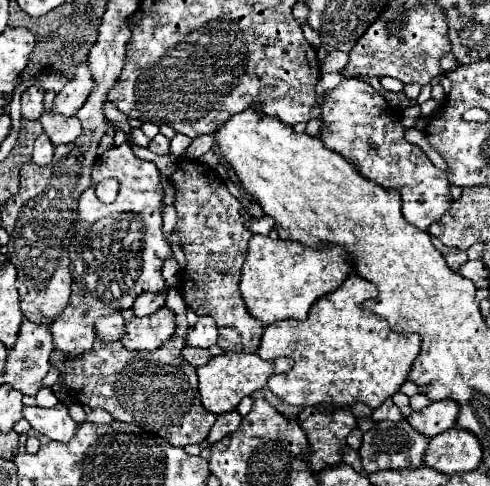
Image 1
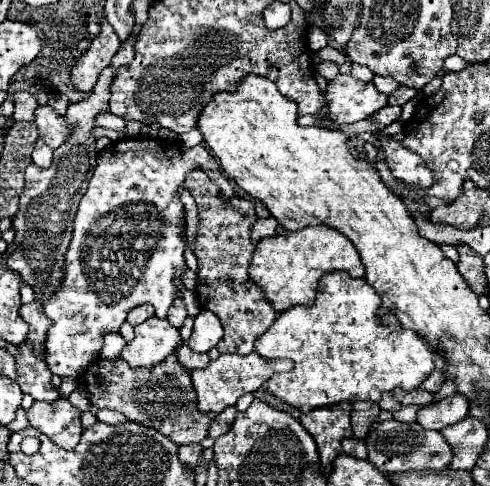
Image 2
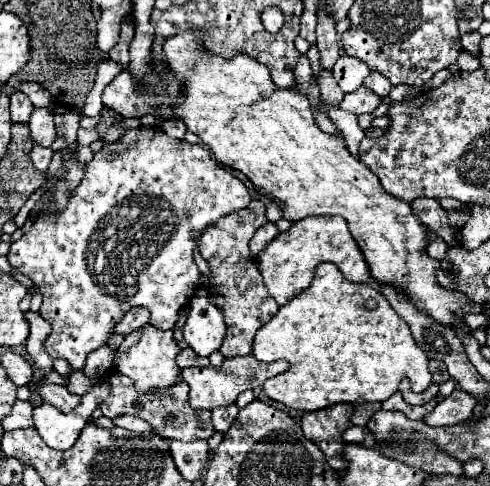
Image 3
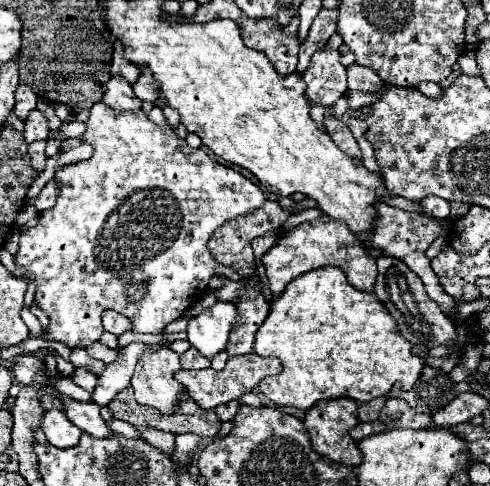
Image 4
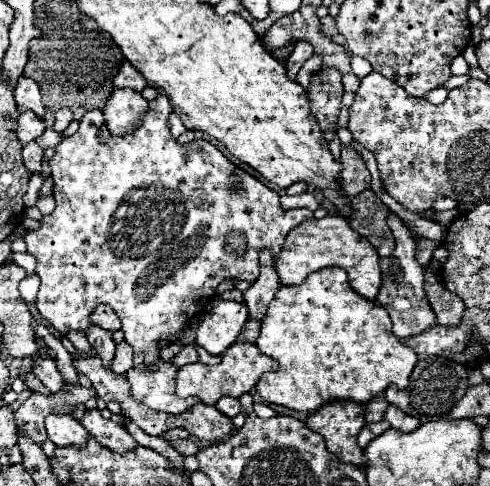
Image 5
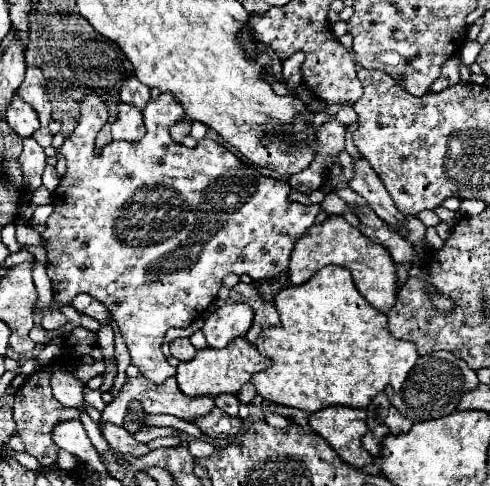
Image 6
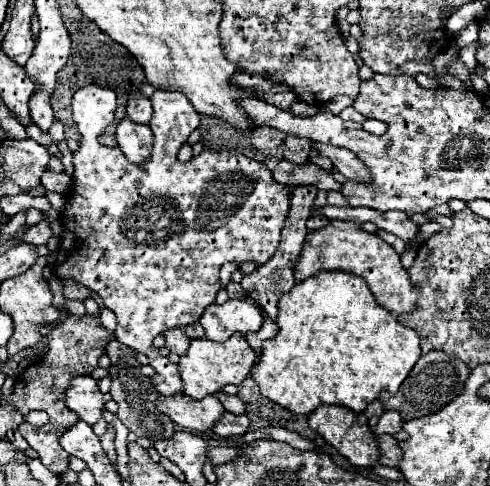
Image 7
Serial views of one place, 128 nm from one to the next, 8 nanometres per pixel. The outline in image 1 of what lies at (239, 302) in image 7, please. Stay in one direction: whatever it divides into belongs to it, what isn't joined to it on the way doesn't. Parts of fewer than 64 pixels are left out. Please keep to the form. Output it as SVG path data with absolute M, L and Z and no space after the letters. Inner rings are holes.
M200 316L196 326L188 330L186 344L196 348L210 348L216 344L216 338L218 338L218 328L212 316Z

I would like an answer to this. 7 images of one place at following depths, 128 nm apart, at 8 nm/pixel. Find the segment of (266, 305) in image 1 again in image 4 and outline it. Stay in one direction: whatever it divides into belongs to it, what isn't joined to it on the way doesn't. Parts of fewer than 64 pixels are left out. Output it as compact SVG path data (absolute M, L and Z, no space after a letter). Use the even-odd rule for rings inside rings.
M316 220L314 224L312 224L312 222L304 222L304 224L296 226L296 228L292 228L288 234L284 234L284 236L264 254L262 262L264 262L264 268L266 268L266 276L268 276L268 286L270 286L270 290L272 290L274 296L278 296L278 294L286 288L286 284L288 284L290 280L294 280L296 276L306 274L306 272L310 272L310 270L314 270L314 268L322 268L322 266L338 266L338 268L342 268L342 270L346 272L348 282L350 282L356 290L362 290L362 292L364 292L364 290L366 290L366 292L372 292L372 288L374 288L374 284L376 284L376 276L378 276L378 272L376 272L376 260L374 260L372 256L368 256L368 250L356 240L356 234L352 234L350 228L348 228L342 220Z

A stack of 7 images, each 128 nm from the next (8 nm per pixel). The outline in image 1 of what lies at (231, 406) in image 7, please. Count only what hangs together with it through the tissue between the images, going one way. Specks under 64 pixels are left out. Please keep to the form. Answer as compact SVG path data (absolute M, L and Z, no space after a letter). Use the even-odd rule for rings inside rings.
M236 410L226 412L224 416L218 416L216 422L214 422L214 426L212 426L212 430L210 430L210 434L208 434L208 438L206 438L206 442L214 444L214 442L222 440L226 434L234 432L240 426L240 420L242 420L242 416Z

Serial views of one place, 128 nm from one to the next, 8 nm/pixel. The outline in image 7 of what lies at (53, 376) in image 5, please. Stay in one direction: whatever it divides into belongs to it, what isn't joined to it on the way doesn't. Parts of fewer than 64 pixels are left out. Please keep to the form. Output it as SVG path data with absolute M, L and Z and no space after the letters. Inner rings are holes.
M78 376L66 388L66 406L90 426L102 418L104 404L104 394L92 376Z

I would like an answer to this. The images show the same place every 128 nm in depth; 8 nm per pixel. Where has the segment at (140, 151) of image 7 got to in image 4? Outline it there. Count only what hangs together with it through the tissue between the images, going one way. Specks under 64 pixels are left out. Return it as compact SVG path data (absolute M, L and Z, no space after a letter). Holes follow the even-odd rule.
M112 78L108 82L108 88L104 92L104 104L108 104L116 114L126 112L126 110L140 110L142 100L134 94L132 86L122 78Z

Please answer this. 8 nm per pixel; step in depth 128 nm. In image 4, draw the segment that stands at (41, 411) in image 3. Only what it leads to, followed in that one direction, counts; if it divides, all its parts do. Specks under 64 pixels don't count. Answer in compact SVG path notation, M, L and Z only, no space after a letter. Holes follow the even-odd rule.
M132 342L124 348L122 356L118 356L112 364L106 366L106 370L100 374L98 386L92 394L92 400L98 406L106 406L112 400L112 396L116 396L120 390L124 390L130 384L134 366L140 360L140 356L144 354L144 348L146 348L144 342ZM48 410L42 418L42 432L56 448L72 448L78 444L82 430L68 420L62 410Z

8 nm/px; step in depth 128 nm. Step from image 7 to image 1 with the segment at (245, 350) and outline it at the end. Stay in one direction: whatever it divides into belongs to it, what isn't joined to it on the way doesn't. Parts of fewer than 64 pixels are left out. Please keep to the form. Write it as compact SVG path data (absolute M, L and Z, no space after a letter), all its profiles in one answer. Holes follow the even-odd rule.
M222 352L220 356L214 356L210 364L204 364L196 368L198 380L200 380L200 398L202 404L208 412L214 414L224 414L230 412L238 406L238 402L244 396L250 396L254 390L260 390L266 386L266 380L274 374L288 372L292 368L290 358L276 358L276 360L262 360L258 354L232 354L232 352Z

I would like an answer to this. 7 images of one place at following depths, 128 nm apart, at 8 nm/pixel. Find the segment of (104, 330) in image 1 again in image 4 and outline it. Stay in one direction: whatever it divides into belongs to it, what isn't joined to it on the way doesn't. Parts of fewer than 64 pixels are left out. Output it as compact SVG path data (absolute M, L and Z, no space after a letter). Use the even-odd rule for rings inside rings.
M76 368L74 374L70 374L70 376L62 376L62 378L76 382L78 386L86 388L88 392L94 392L94 388L96 388L96 380L98 380L98 376L94 376L94 374L88 372L86 368Z

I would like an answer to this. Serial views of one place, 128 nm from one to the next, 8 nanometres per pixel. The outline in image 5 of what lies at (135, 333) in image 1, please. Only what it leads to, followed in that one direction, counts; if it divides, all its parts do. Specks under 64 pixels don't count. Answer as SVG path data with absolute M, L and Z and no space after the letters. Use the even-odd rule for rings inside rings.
M158 362L156 370L130 368L124 376L130 382L132 400L168 414L180 414L196 406L200 400L196 398L180 398L174 390L176 384L176 368L170 362Z

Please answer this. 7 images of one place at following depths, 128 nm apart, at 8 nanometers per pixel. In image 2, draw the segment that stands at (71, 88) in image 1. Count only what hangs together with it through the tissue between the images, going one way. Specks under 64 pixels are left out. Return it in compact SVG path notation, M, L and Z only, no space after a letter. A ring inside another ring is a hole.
M104 14L100 16L100 28L102 30L92 40L92 46L88 48L88 52L72 68L72 82L76 84L76 90L90 92L96 84L98 74L110 64L110 58L120 48L120 40L118 40L114 28L108 24Z

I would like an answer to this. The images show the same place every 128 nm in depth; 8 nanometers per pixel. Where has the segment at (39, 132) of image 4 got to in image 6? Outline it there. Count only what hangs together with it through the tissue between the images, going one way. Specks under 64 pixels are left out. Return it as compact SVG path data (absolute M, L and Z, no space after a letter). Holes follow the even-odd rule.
M18 94L12 98L12 104L8 106L6 122L22 138L32 136L40 128L40 122L36 120L36 112L32 110L32 106L28 106L24 100L20 100Z

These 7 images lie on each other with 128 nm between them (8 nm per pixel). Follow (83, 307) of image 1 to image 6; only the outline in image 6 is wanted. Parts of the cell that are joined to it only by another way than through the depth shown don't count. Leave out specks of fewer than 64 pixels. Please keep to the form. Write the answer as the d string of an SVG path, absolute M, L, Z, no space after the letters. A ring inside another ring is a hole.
M94 93L86 94L82 100L82 108L80 108L80 116L78 116L78 124L76 130L66 138L66 142L62 144L60 152L64 154L66 162L68 162L68 170L62 176L58 188L52 192L52 204L54 204L54 212L50 214L48 222L46 222L46 232L42 234L46 238L46 252L48 252L48 278L52 280L52 290L54 290L54 302L60 304L70 304L72 298L80 292L88 292L92 294L98 302L102 302L110 314L114 316L114 320L118 322L124 342L128 346L132 364L136 364L144 376L148 380L152 380L154 384L164 384L164 380L168 380L170 376L176 374L176 366L170 366L166 356L160 352L164 334L168 328L186 328L190 326L198 316L202 316L202 312L216 300L218 290L222 288L222 278L230 272L236 274L250 274L250 278L254 282L264 280L264 278L272 278L282 274L288 268L288 260L290 260L290 252L296 244L296 240L308 230L308 226L314 224L314 218L318 216L318 212L322 212L320 204L300 204L300 202L288 202L288 196L292 192L290 184L284 180L276 180L276 178L268 178L262 176L254 166L242 162L238 156L234 156L228 148L224 148L218 142L210 142L210 140L202 140L198 142L196 148L186 148L176 144L170 138L170 126L176 122L176 114L184 114L182 104L172 96L172 94L160 94L156 100L150 100L148 106L144 108L144 122L146 122L146 136L136 142L112 142L104 148L96 148L94 141L98 132L108 121L108 106L102 98ZM52 304L50 310L44 314L44 320L42 320L42 328L46 330L56 330L58 326L62 326L66 322L66 318L56 310L56 306Z

